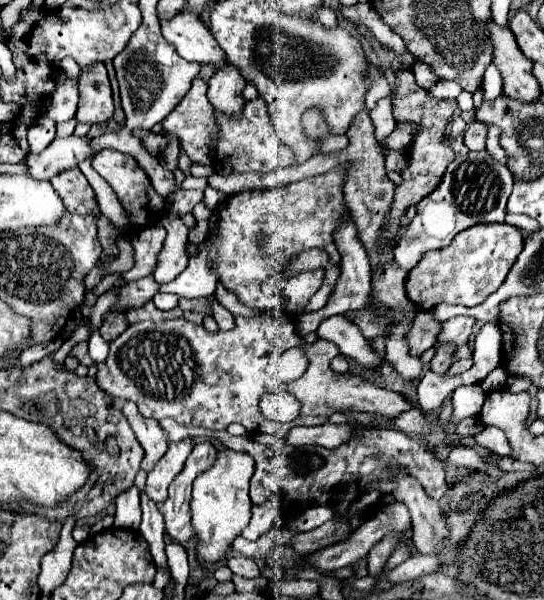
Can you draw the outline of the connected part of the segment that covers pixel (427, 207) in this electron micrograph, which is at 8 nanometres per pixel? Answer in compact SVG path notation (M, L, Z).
M487 150L469 152L463 158L455 158L443 174L441 184L417 204L415 218L395 246L395 260L403 270L411 270L425 252L449 246L461 230L475 224L505 222L507 198L511 190L513 174L505 164L495 162Z

